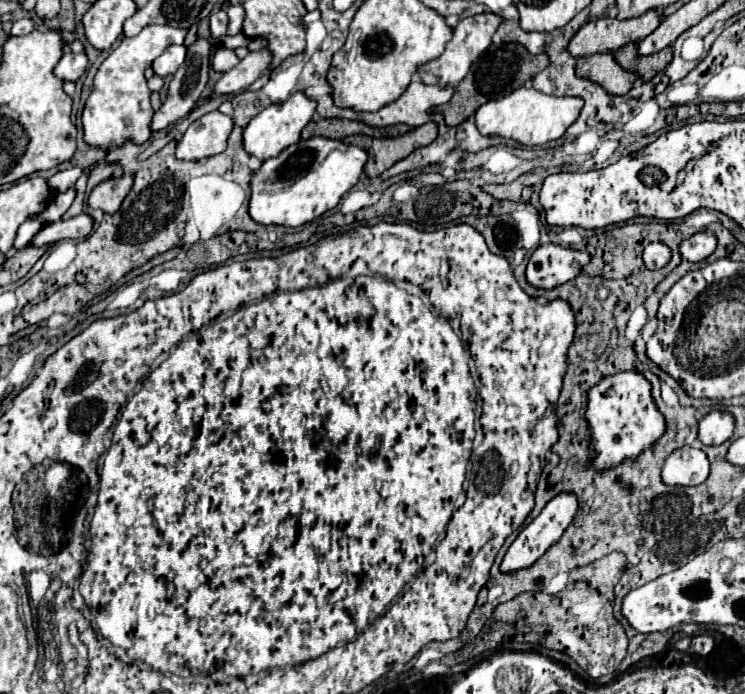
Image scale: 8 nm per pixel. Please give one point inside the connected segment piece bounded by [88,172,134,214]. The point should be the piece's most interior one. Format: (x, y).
(108, 196)

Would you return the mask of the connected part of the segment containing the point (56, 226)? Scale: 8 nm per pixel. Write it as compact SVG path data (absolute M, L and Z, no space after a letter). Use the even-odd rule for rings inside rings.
M80 214L70 220L58 220L52 224L46 224L32 240L34 246L48 246L58 240L84 240L92 230L94 218L90 214Z

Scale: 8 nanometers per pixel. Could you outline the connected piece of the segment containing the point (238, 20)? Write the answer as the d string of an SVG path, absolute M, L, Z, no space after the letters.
M232 4L232 6L228 6L226 12L228 12L228 18L230 18L230 22L228 22L228 34L230 36L240 34L242 20L244 20L244 8L240 4Z

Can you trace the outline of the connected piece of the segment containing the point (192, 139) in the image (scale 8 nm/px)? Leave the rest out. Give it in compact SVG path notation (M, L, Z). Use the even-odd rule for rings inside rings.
M220 110L208 112L202 118L194 120L184 132L182 140L176 146L176 156L180 160L202 160L226 150L228 136L234 128L230 116Z

